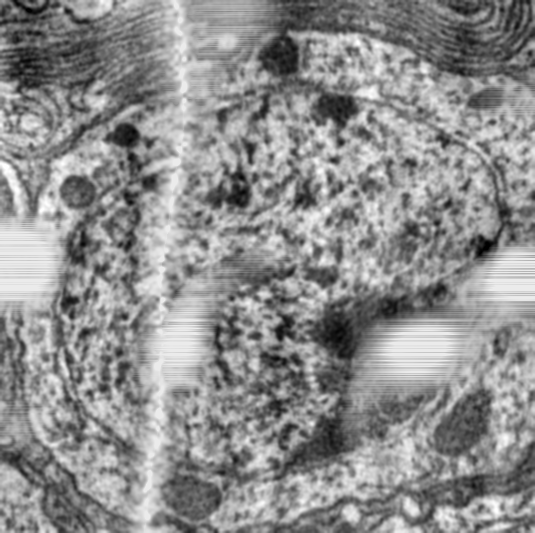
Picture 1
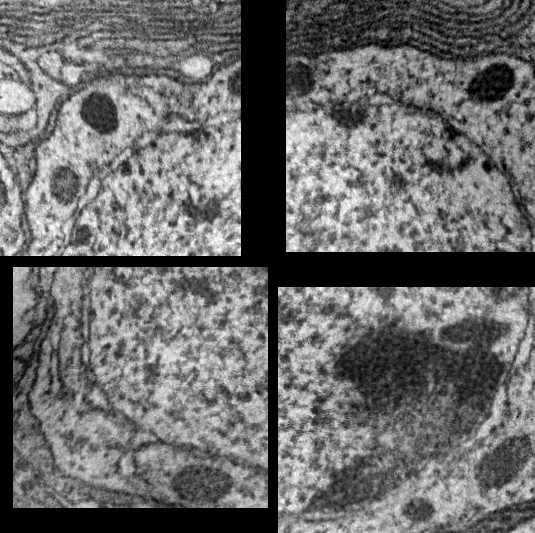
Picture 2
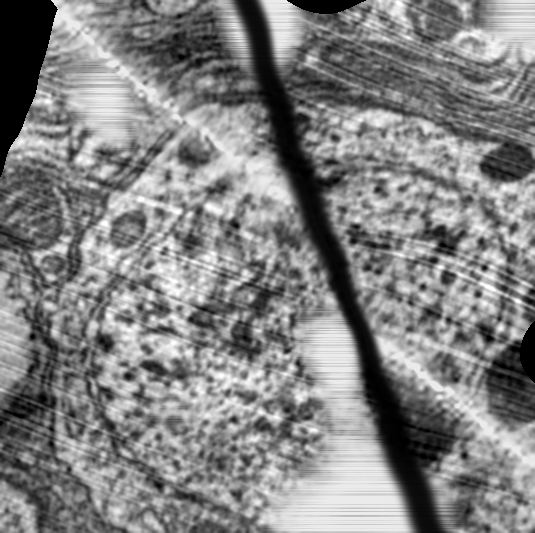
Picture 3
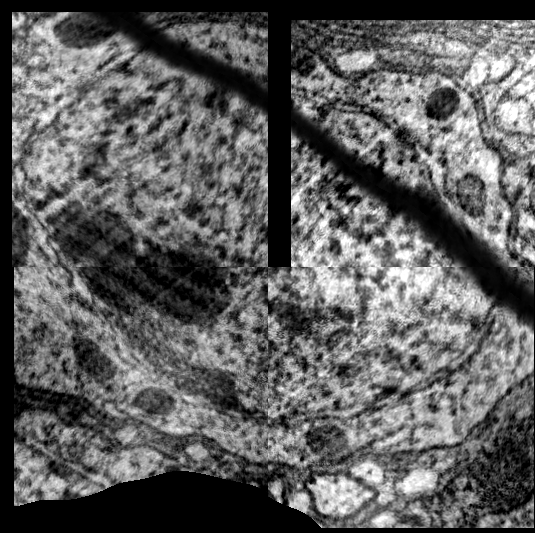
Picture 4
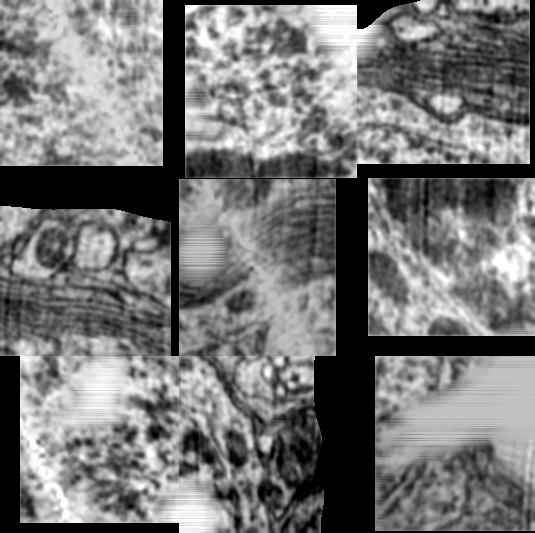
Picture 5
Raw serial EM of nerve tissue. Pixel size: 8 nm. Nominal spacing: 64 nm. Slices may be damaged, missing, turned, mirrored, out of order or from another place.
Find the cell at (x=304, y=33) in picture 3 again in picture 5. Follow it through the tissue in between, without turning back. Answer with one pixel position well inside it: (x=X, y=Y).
(x=405, y=29)

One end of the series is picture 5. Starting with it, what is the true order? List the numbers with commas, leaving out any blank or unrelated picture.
5, 4, 3, 2, 1

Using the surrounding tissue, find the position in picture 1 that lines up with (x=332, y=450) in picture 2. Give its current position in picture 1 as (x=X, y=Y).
(x=311, y=411)

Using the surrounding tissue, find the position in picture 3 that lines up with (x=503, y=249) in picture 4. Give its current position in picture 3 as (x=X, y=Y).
(x=81, y=273)

